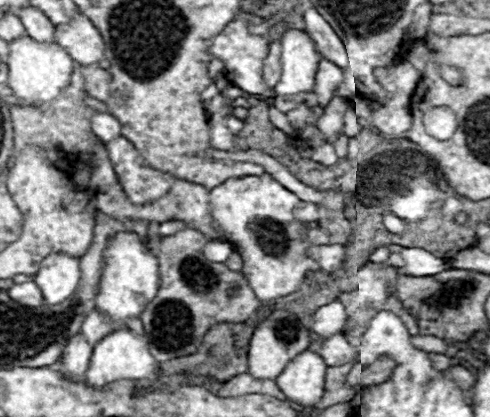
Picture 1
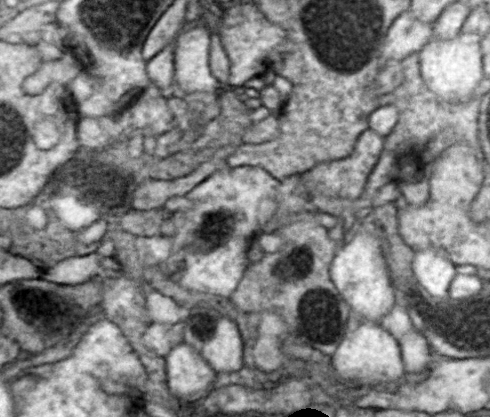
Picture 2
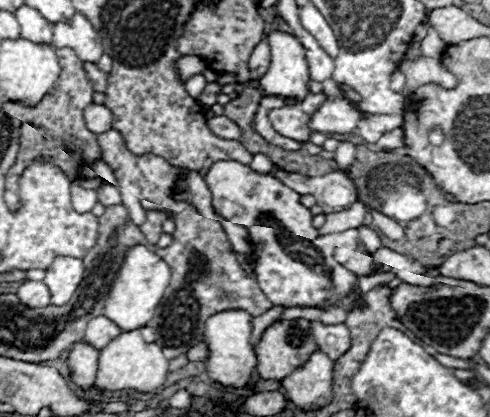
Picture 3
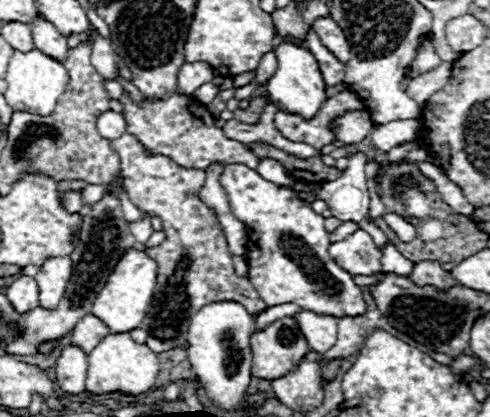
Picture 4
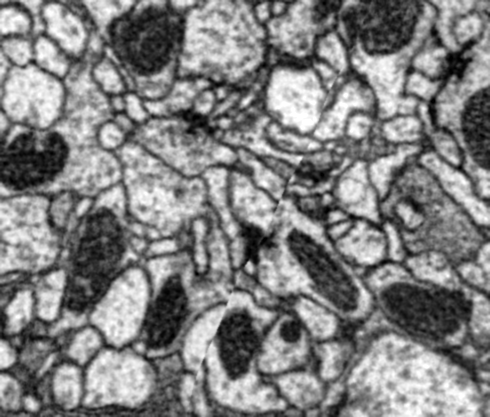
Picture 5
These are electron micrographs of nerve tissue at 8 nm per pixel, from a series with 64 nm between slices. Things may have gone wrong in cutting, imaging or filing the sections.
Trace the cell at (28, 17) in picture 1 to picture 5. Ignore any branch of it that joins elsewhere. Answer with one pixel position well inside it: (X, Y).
(51, 59)

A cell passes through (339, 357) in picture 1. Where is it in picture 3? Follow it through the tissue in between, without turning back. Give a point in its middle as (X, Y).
(334, 339)

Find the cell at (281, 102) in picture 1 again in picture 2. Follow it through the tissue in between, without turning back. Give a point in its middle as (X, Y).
(202, 103)

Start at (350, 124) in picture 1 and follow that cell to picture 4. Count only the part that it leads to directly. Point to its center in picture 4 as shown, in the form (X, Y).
(398, 133)

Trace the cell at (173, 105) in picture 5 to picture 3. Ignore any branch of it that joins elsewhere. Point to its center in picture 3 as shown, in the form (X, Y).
(187, 68)

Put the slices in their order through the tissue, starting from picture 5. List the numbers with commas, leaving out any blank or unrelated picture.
5, 4, 3, 2, 1

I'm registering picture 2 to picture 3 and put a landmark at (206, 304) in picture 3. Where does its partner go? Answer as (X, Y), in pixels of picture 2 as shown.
(293, 300)

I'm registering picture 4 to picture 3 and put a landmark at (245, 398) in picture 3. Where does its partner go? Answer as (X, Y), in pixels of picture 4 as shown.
(235, 394)

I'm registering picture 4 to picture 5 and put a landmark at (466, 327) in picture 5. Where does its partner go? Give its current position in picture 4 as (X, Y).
(463, 335)

